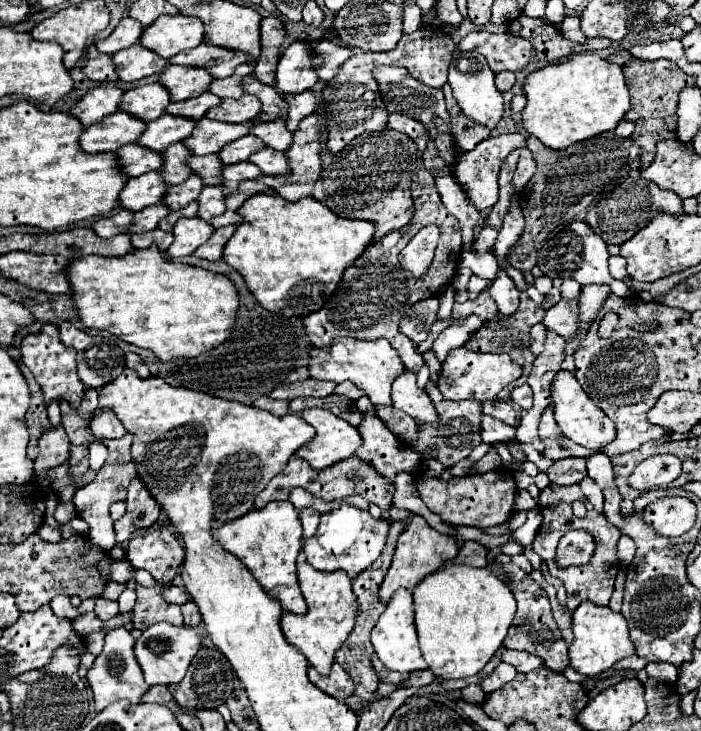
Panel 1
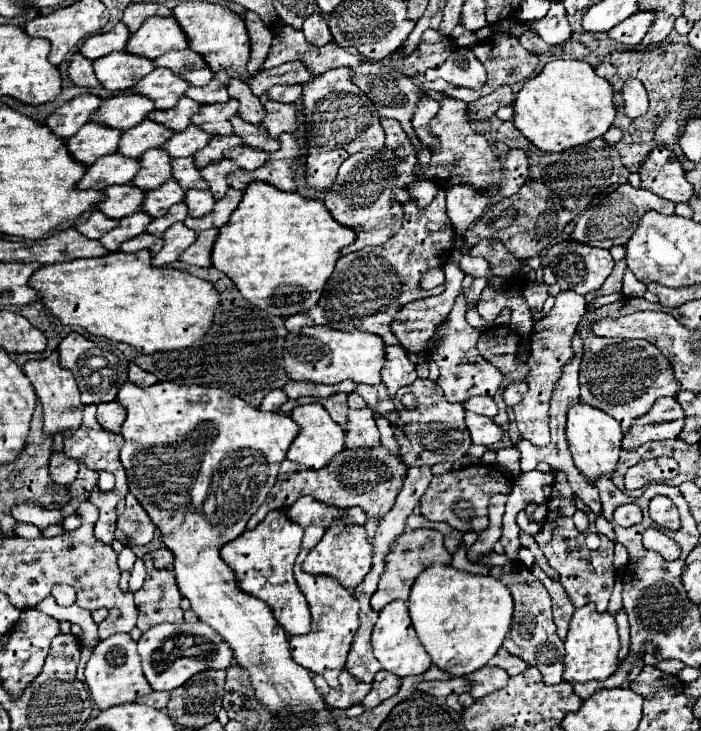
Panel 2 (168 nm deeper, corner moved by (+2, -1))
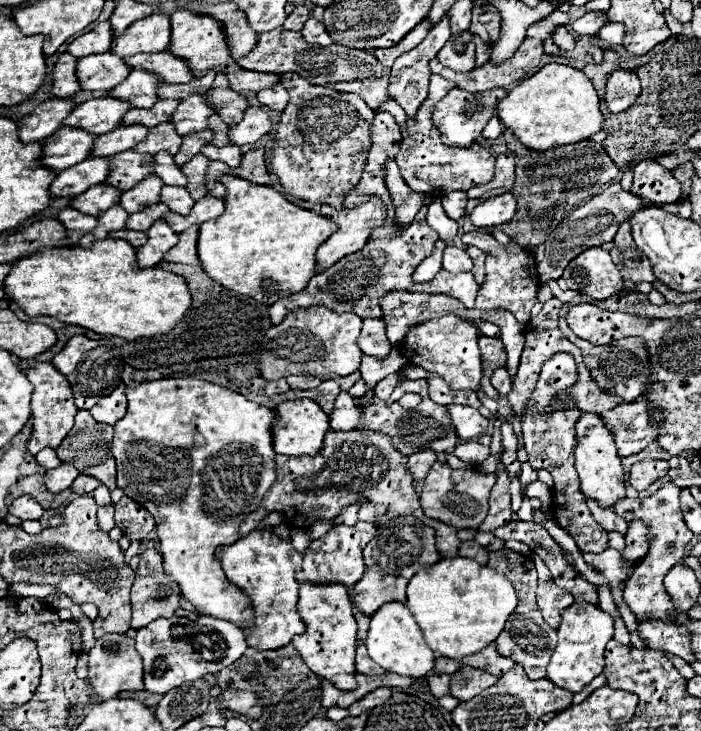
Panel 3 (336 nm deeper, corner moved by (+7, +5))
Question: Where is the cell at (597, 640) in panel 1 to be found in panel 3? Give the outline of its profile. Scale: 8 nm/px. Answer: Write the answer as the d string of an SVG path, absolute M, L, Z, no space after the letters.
M575 602L561 612L557 634L559 642L547 666L547 680L569 692L581 692L595 676L603 672L605 644L613 638L613 618L593 604Z

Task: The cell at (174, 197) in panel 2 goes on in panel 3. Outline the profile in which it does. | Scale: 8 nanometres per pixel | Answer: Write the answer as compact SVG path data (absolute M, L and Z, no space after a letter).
M151 174L147 178L143 178L135 188L123 192L123 196L119 198L119 204L127 212L139 212L149 204L159 202L159 190L161 188L163 188L163 182L159 180L159 176Z

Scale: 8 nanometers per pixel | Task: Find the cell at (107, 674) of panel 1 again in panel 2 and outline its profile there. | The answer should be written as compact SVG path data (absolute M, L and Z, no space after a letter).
M112 634L108 640L102 640L94 648L94 652L84 668L84 676L86 676L86 684L92 692L92 698L100 710L134 702L136 698L152 692L152 688L148 686L144 674L142 674L140 654L138 654L136 642L130 638L130 634Z

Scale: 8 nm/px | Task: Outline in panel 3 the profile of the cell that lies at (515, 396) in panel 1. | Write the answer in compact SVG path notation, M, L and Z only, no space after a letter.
M497 368L497 370L493 372L491 384L495 386L495 390L497 390L499 394L507 394L507 392L511 390L511 378L509 378L507 370L505 370L505 368Z

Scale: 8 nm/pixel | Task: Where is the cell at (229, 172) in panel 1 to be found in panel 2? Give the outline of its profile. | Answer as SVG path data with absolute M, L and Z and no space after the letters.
M224 158L222 162L212 164L212 166L206 166L206 168L200 170L202 178L208 180L210 192L212 192L212 196L214 196L216 200L220 200L220 198L226 194L226 190L230 188L230 186L228 186L228 176L230 176L232 172L236 172L238 168L240 168L240 166L236 166L236 162L230 162L230 158Z

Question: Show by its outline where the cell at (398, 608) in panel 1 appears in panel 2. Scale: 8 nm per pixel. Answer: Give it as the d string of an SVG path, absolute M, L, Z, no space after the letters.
M392 600L390 604L386 604L380 610L380 618L372 630L372 650L374 650L374 656L380 660L382 668L400 678L418 676L432 666L430 656L426 654L424 646L420 644L420 640L412 628L412 622L408 616L408 604L404 600Z

